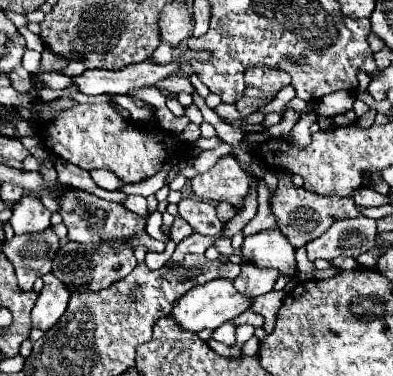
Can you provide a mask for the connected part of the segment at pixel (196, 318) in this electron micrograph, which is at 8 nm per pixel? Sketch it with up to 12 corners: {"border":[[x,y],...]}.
{"border":[[230,279],[196,285],[170,315],[184,331],[216,329],[252,299]]}

